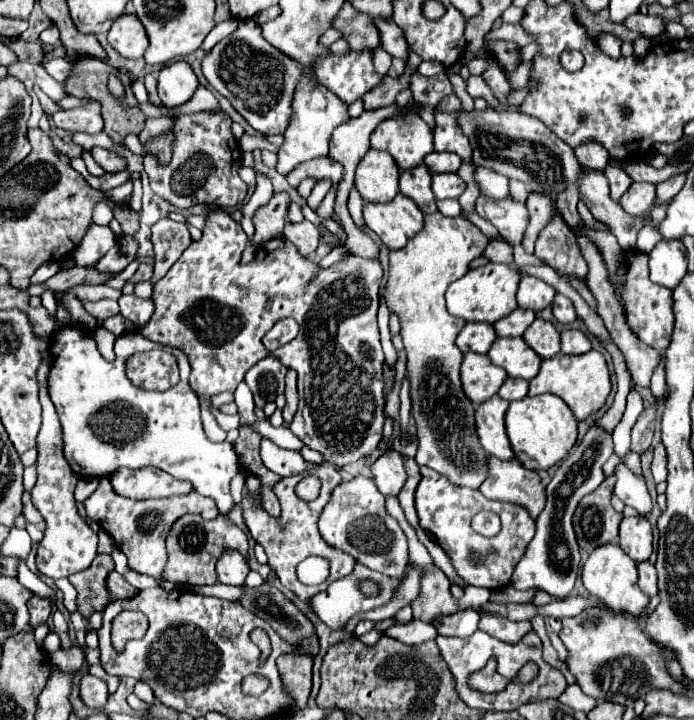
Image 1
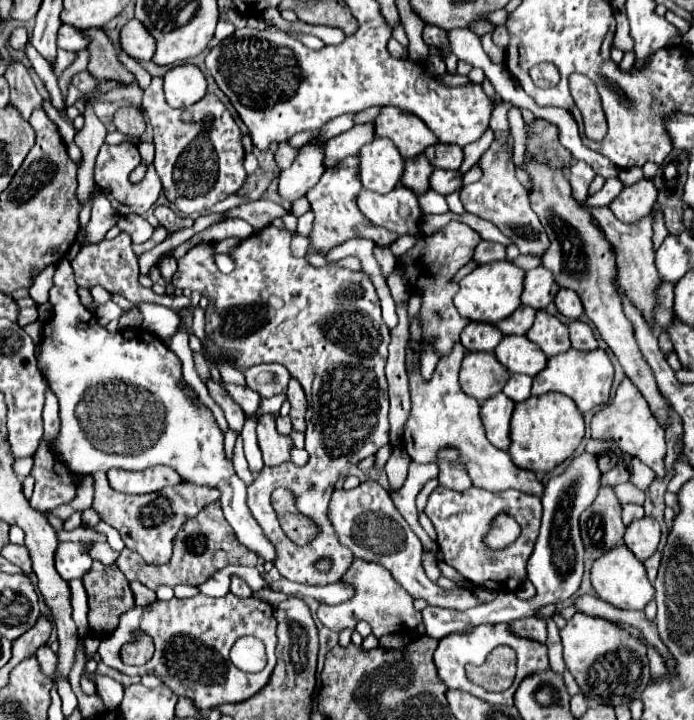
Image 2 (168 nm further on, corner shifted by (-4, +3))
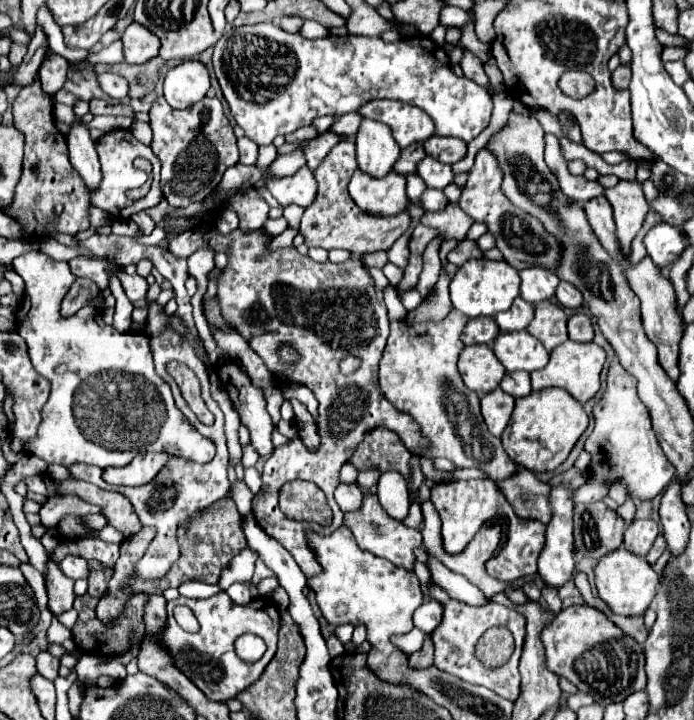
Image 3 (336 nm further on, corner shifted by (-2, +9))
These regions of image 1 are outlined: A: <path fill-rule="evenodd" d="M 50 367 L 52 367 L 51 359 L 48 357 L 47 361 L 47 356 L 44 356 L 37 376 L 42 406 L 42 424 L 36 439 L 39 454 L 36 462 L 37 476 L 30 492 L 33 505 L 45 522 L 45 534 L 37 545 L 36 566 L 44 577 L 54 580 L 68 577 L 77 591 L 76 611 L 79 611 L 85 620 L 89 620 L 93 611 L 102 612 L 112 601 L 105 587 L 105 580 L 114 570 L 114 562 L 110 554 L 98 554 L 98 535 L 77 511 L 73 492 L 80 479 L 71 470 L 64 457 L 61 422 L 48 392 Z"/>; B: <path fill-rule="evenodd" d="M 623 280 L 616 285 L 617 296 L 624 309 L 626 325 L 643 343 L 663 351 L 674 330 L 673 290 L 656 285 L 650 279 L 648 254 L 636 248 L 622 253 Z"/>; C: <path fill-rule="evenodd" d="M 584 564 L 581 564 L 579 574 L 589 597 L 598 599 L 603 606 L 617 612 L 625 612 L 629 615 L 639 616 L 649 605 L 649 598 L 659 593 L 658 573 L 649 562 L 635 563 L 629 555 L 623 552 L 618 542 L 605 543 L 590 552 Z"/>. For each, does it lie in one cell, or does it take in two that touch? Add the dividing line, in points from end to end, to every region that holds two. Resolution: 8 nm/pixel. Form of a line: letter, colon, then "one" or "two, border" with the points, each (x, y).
A: two, border (98, 554), (85, 569), (77, 571), (68, 577)
B: one
C: two, border (638, 563), (636, 565), (637, 583), (649, 597)

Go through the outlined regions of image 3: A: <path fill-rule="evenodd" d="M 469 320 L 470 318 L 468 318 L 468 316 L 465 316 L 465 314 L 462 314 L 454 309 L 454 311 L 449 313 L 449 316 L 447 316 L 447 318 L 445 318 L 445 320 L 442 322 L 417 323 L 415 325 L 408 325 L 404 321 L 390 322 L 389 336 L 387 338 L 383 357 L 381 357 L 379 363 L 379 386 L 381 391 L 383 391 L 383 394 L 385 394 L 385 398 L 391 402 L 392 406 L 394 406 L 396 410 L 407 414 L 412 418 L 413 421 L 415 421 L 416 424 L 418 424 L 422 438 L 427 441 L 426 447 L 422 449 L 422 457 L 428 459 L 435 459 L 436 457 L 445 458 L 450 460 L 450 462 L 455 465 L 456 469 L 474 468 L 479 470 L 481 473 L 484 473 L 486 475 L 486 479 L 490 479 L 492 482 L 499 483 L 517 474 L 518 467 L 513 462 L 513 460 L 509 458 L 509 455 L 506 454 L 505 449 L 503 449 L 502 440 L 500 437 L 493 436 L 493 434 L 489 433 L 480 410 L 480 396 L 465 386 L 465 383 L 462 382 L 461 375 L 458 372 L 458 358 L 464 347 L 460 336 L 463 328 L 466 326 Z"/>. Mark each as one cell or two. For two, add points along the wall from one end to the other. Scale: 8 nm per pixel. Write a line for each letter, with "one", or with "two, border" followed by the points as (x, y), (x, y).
A: one

